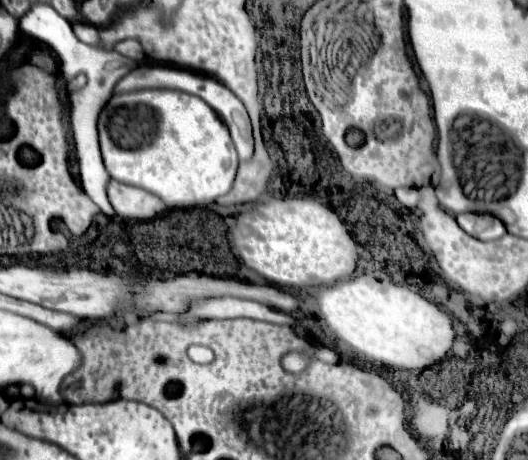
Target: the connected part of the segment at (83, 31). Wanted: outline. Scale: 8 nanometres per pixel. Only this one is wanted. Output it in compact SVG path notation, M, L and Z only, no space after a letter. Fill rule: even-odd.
M73 23L73 31L77 33L75 37L83 43L89 43L89 45L99 45L99 33L97 33L97 27L95 25L87 25L87 23Z

